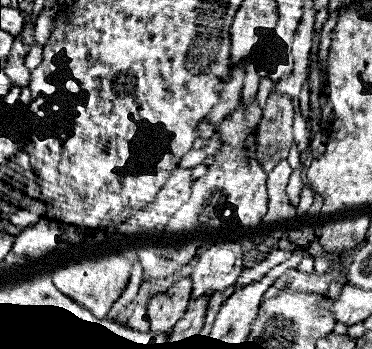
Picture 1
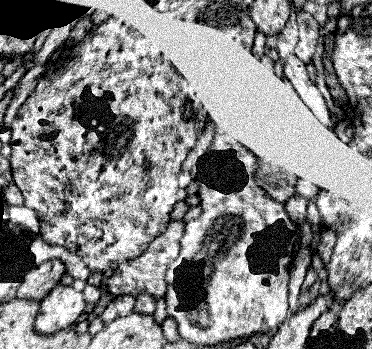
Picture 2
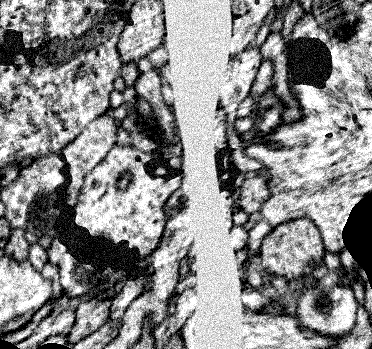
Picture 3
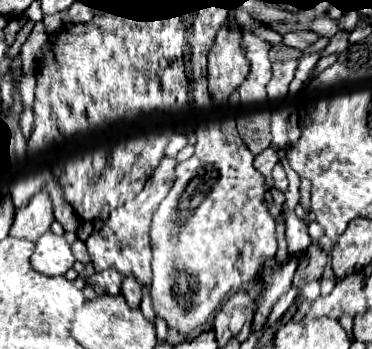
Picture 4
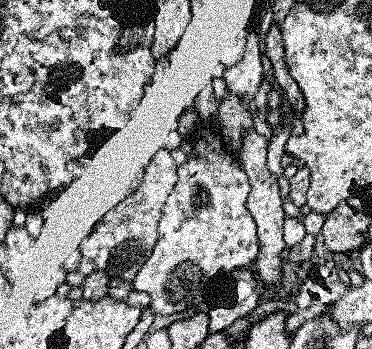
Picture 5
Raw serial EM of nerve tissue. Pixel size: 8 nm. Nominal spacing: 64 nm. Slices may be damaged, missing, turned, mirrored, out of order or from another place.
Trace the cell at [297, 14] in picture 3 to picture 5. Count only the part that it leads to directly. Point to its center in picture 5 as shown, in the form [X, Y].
[282, 4]

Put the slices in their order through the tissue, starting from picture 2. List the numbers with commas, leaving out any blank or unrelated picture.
2, 4, 1, 5, 3

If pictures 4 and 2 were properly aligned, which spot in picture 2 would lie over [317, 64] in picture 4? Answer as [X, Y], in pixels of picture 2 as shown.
[331, 37]

